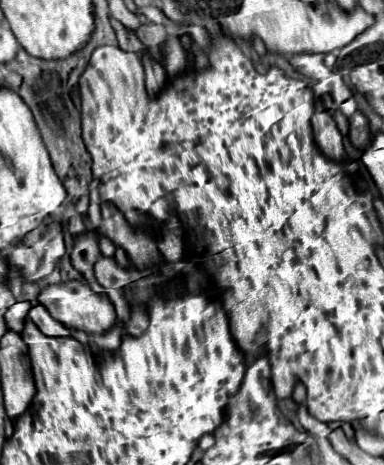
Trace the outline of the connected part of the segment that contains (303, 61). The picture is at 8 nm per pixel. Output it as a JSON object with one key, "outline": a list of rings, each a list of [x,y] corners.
{"outline":[[[298,53],[290,59],[290,65],[304,77],[312,81],[320,81],[330,75],[330,69],[324,65],[322,53]]]}

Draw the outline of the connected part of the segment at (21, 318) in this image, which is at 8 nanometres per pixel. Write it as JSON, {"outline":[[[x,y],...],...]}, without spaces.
{"outline":[[[18,301],[18,303],[14,303],[14,305],[6,311],[6,315],[4,315],[8,329],[12,329],[12,331],[16,331],[16,333],[22,333],[24,321],[26,321],[26,317],[28,317],[28,309],[30,309],[30,307],[32,307],[30,301]]]}

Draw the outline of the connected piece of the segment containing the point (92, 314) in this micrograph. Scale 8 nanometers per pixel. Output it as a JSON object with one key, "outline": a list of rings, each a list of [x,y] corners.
{"outline":[[[68,281],[68,283],[58,283],[58,285],[48,285],[42,289],[38,301],[50,311],[54,319],[64,323],[70,329],[80,329],[84,333],[92,335],[104,335],[112,325],[116,325],[116,311],[106,293],[96,293],[92,291],[86,283],[82,281]]]}

